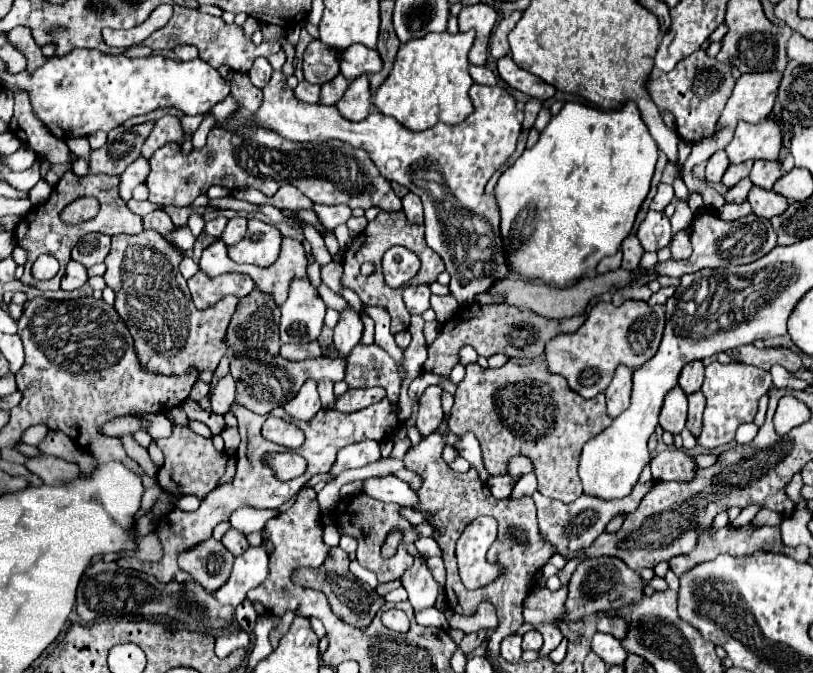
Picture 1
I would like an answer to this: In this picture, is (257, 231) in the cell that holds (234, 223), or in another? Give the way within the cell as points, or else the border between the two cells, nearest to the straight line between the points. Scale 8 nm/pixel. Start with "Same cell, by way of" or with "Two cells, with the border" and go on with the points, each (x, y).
Two cells, with the border (226, 246), (236, 244), (239, 240), (242, 240), (242, 237), (245, 236), (246, 225), (248, 220)

